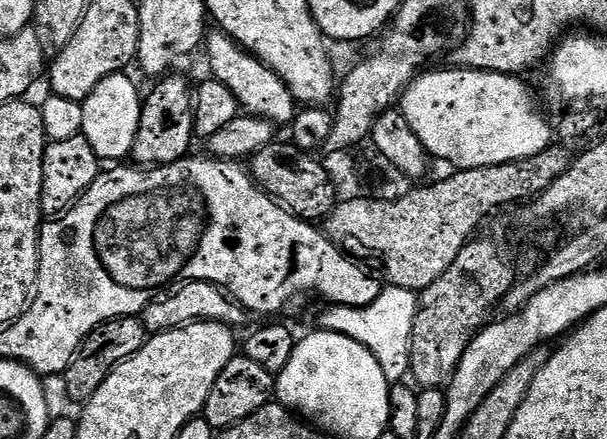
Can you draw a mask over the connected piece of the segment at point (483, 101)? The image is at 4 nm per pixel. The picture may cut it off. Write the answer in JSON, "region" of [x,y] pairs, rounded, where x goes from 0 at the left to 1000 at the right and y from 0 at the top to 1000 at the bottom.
{"region":[[[764,150],[730,164],[692,166],[662,212],[657,251],[671,271],[677,296],[697,323],[703,349],[715,362],[746,374],[746,383],[789,385],[796,378],[829,376],[839,364],[867,364],[906,335],[914,314],[909,285],[881,255],[878,219],[857,185],[837,166],[789,162]]]}

